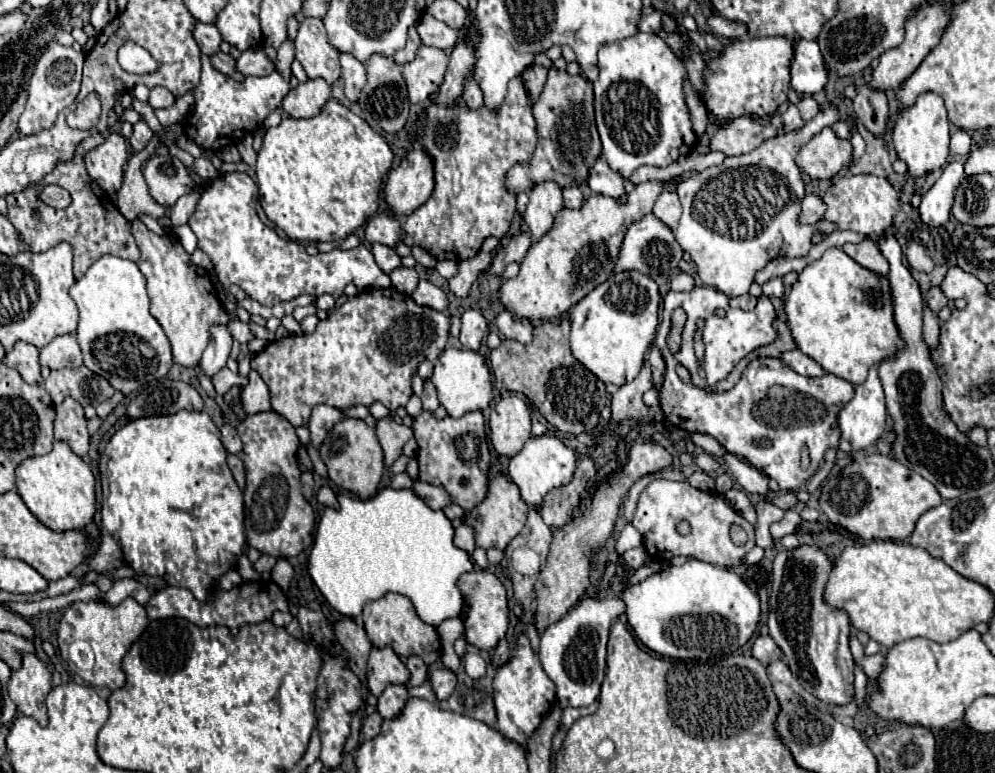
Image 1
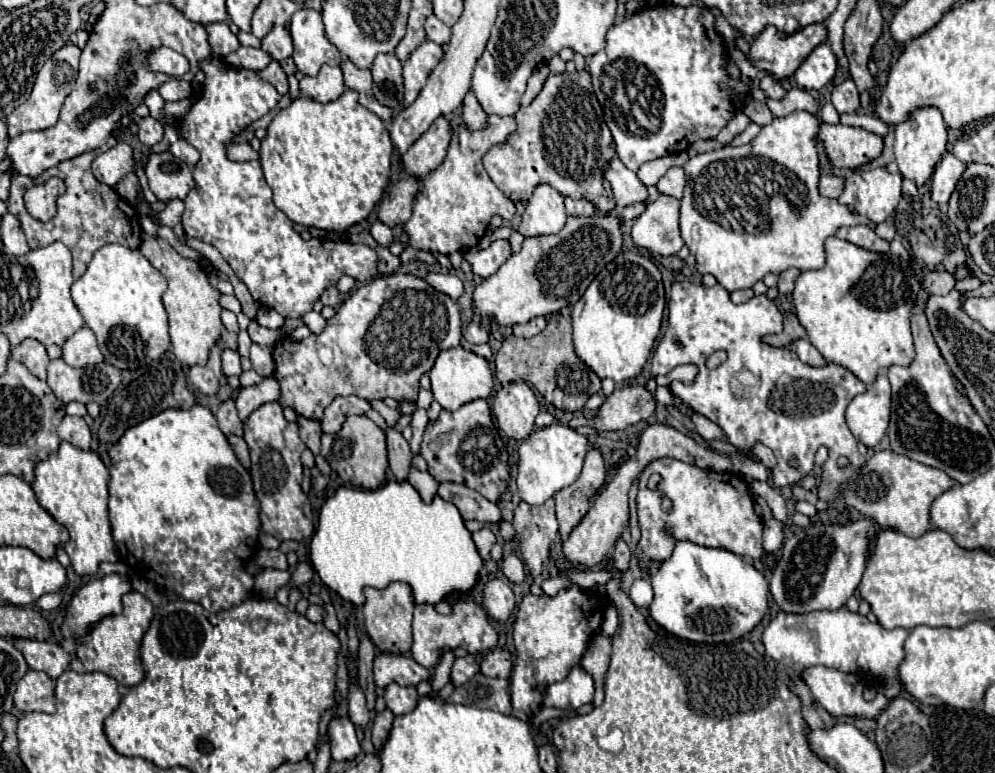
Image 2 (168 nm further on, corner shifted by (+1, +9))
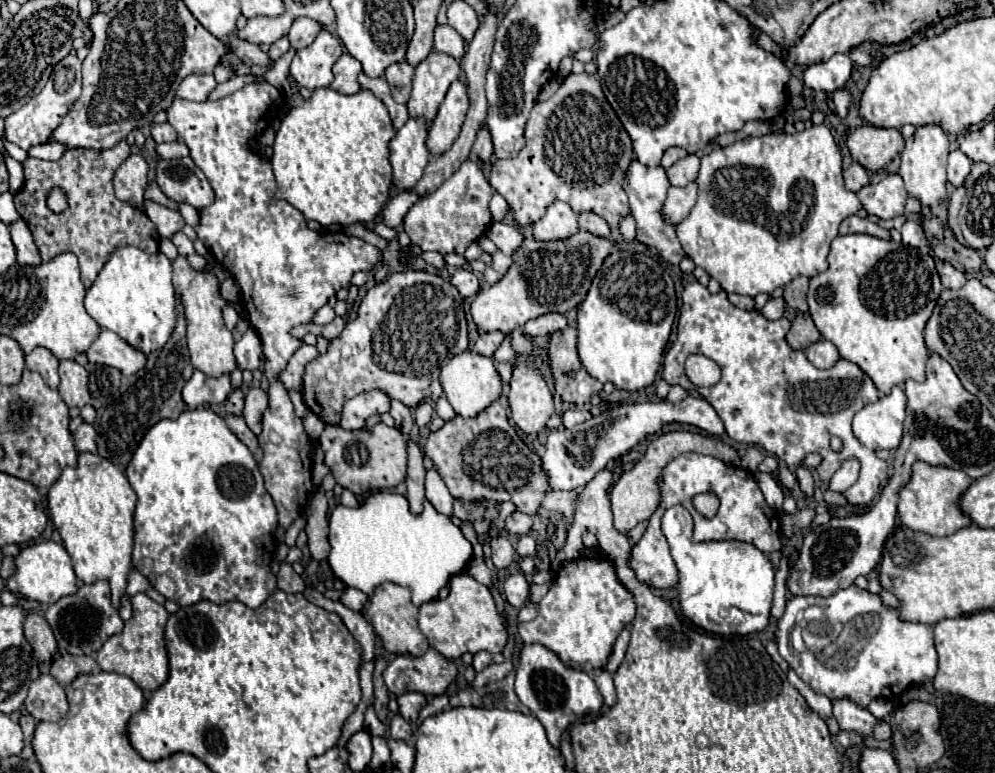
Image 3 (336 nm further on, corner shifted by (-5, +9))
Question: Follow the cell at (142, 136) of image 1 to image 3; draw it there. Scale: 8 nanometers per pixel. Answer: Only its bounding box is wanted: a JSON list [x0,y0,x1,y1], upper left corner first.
[152,122,176,144]

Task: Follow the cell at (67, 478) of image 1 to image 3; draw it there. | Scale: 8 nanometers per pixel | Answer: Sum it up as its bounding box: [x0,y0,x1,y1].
[48,454,136,608]

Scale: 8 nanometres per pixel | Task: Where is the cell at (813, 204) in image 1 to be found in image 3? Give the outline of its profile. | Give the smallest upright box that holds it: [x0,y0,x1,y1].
[844,162,870,192]

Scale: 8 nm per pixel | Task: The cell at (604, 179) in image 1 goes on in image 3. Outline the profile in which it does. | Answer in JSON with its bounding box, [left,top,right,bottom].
[626,160,684,264]

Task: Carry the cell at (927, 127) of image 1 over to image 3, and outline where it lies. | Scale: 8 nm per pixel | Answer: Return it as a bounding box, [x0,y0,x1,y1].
[900,126,948,206]

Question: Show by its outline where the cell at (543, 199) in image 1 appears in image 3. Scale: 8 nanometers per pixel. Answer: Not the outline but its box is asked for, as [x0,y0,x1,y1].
[532,202,578,242]

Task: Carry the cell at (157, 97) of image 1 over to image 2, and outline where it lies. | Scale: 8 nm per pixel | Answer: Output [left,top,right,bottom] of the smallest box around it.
[158,80,192,102]

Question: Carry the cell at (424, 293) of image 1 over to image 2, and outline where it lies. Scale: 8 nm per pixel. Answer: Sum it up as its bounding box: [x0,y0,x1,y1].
[424,274,462,300]

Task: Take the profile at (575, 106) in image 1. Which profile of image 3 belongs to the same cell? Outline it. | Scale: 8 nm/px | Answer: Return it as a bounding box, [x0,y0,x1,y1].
[490,74,634,228]

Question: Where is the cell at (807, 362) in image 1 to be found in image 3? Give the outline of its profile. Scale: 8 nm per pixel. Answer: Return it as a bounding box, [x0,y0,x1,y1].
[804,340,840,368]

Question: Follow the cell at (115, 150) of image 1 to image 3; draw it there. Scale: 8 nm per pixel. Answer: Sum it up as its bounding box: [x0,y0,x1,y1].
[114,152,148,210]

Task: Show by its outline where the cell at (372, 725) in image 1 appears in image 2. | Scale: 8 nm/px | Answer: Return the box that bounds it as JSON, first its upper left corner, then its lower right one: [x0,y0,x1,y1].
[372,708,394,750]

